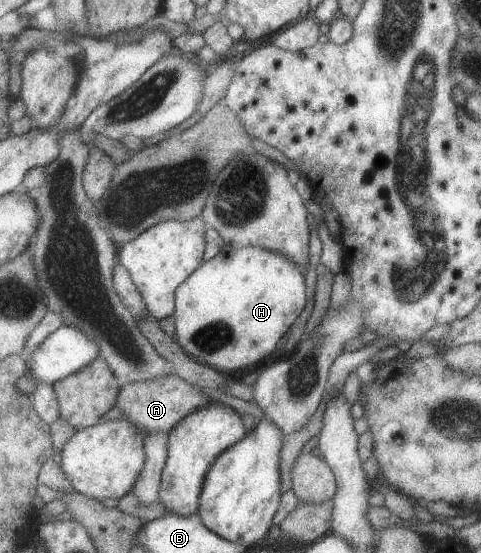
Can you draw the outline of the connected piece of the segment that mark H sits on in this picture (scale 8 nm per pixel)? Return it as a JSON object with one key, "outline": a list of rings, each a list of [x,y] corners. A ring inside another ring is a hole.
{"outline":[[[228,244],[228,247],[222,247],[222,251],[212,259],[205,260],[202,267],[179,287],[176,296],[177,308],[173,315],[176,324],[175,337],[188,354],[228,376],[234,376],[240,367],[252,369],[264,357],[276,351],[280,339],[304,313],[306,303],[308,295],[304,270],[291,259],[280,252],[264,248],[248,246],[236,249]]]}

